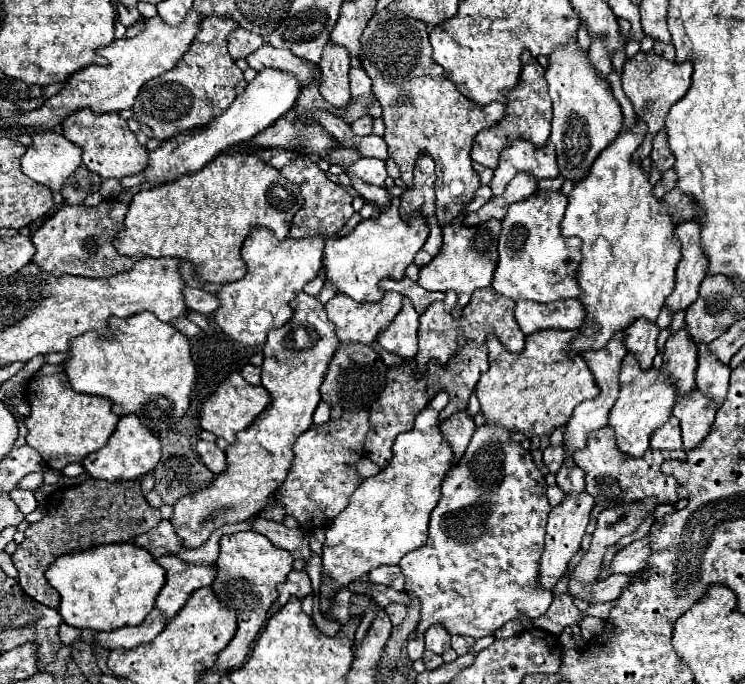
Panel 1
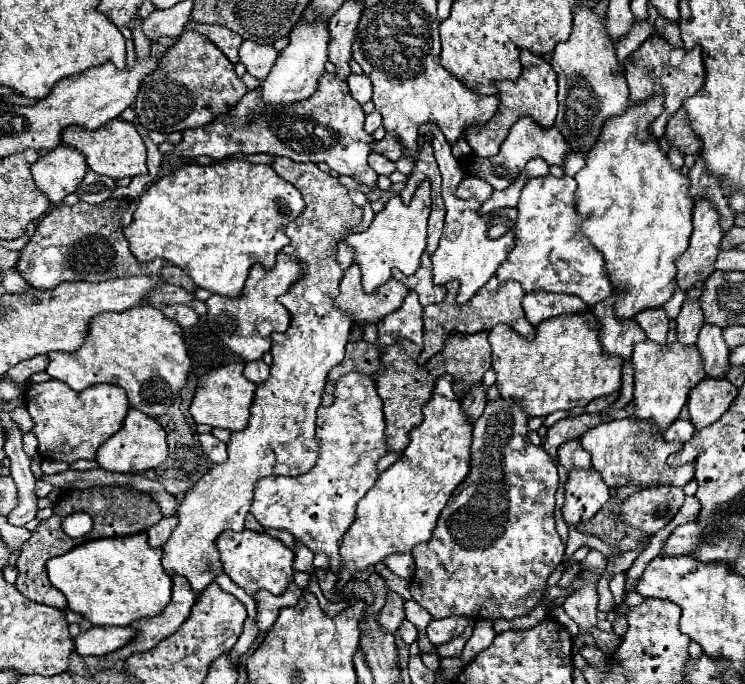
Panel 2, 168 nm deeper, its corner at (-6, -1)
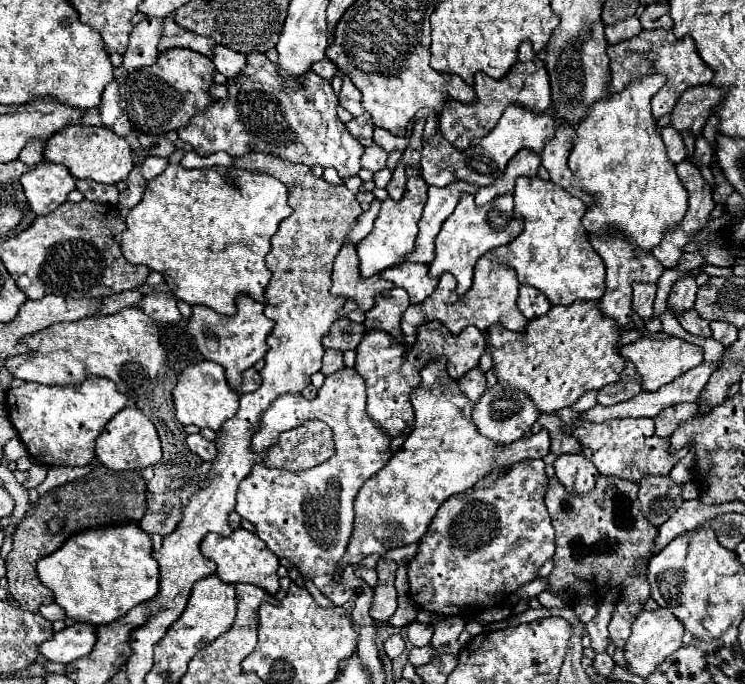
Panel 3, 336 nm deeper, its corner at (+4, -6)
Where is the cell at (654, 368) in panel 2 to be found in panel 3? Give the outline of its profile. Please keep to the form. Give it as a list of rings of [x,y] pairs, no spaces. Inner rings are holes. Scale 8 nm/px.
[[[640,337],[638,341],[634,341],[630,345],[622,345],[620,355],[636,365],[636,371],[642,377],[644,391],[656,391],[662,385],[668,385],[676,377],[680,377],[682,373],[690,371],[692,367],[696,367],[696,365],[700,365],[704,361],[702,359],[702,347],[698,347],[694,343],[688,343],[688,341],[680,339],[680,337],[666,337],[666,339]]]

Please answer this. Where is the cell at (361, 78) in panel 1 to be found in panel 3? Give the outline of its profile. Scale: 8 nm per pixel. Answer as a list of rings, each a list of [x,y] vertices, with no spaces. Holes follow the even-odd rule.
[[[342,77],[344,83],[342,83],[342,91],[340,91],[340,105],[350,111],[354,117],[362,115],[364,113],[364,107],[362,107],[362,93],[358,91],[358,87],[350,81],[350,77]]]

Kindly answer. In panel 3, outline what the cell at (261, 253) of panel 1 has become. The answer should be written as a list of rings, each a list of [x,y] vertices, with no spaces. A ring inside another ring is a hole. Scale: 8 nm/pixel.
[[[240,295],[236,301],[236,307],[238,307],[238,313],[232,317],[226,317],[226,315],[214,313],[208,307],[196,305],[196,307],[192,307],[194,313],[188,323],[188,333],[196,339],[196,345],[198,345],[200,353],[204,355],[204,359],[210,359],[224,367],[226,379],[232,389],[240,387],[242,371],[246,371],[248,367],[252,367],[256,361],[260,361],[266,355],[266,351],[268,351],[266,337],[270,335],[270,331],[274,327],[274,321],[264,315],[264,305],[254,301],[252,297]]]

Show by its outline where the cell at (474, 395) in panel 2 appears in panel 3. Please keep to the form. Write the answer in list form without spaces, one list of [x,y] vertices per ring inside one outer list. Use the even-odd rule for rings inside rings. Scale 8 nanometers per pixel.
[[[480,367],[470,369],[470,373],[462,375],[458,383],[460,383],[462,393],[464,393],[468,399],[472,399],[474,403],[478,401],[478,397],[480,397],[480,395],[484,393],[484,389],[486,389],[486,377],[484,377],[484,373],[480,371]]]

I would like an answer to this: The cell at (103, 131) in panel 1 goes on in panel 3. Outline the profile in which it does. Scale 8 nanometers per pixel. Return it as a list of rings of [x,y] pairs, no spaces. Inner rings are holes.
[[[68,125],[58,133],[54,133],[46,141],[44,159],[50,163],[66,165],[76,179],[94,179],[98,183],[108,185],[126,181],[128,173],[134,167],[132,149],[122,137],[118,137],[108,127],[86,127],[86,125]]]

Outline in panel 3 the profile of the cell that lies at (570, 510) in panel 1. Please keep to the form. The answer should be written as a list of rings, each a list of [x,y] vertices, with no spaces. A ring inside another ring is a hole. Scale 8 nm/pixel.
[[[564,453],[554,461],[556,477],[568,491],[590,491],[598,479],[598,469],[594,469],[594,463],[584,455],[570,455]]]

